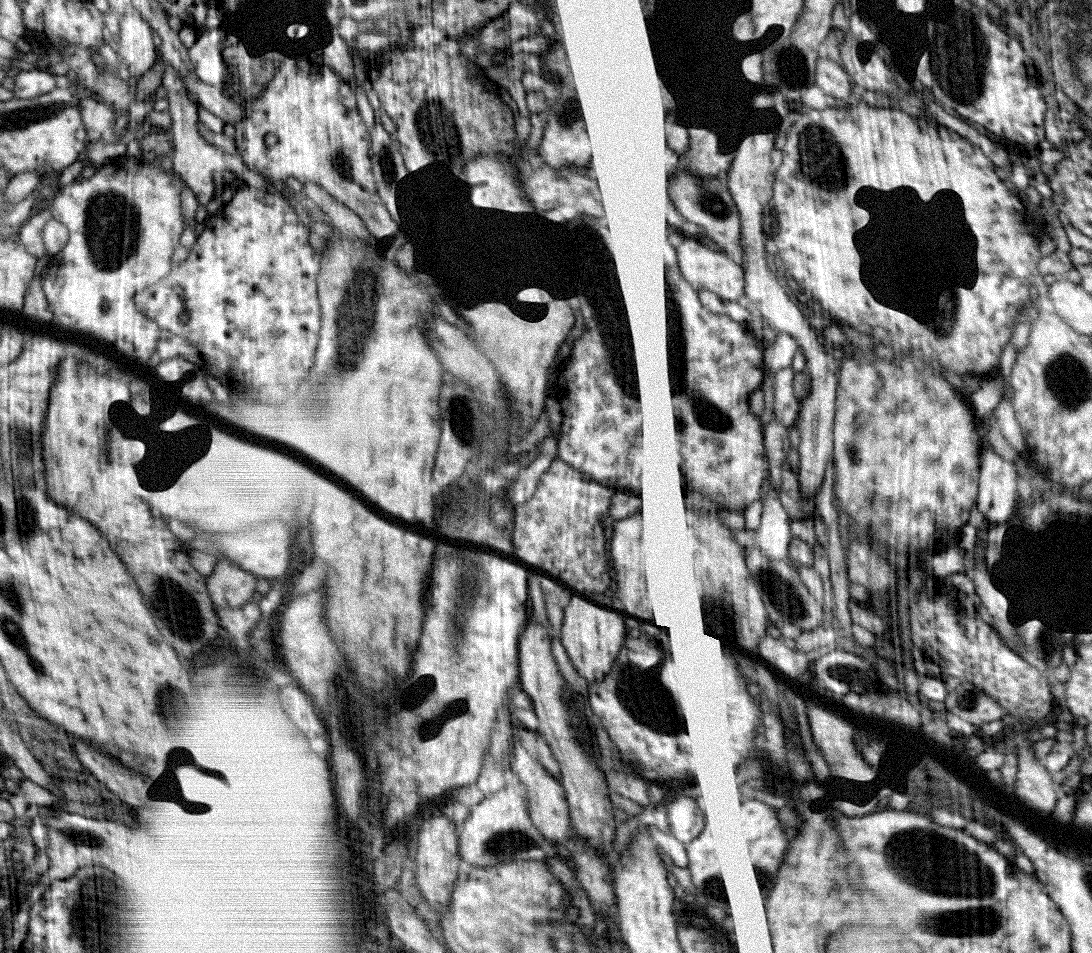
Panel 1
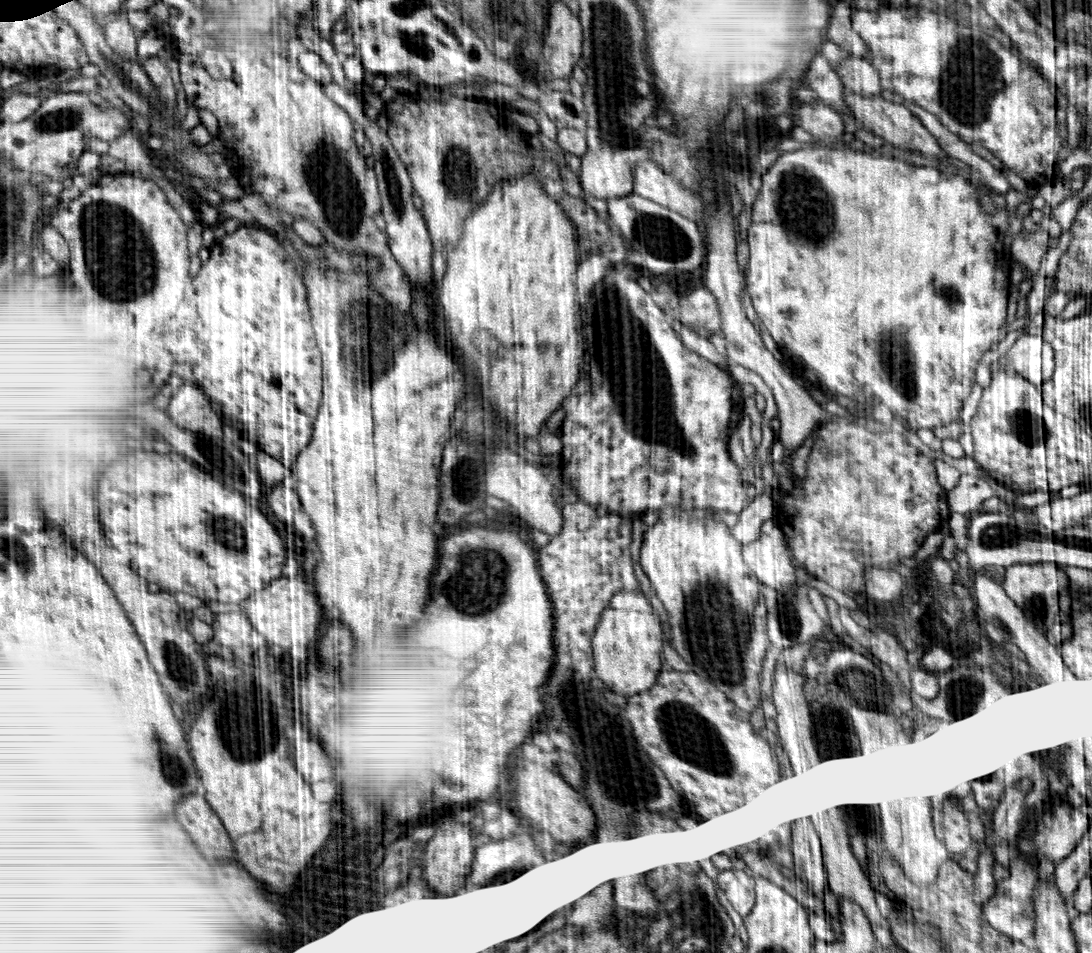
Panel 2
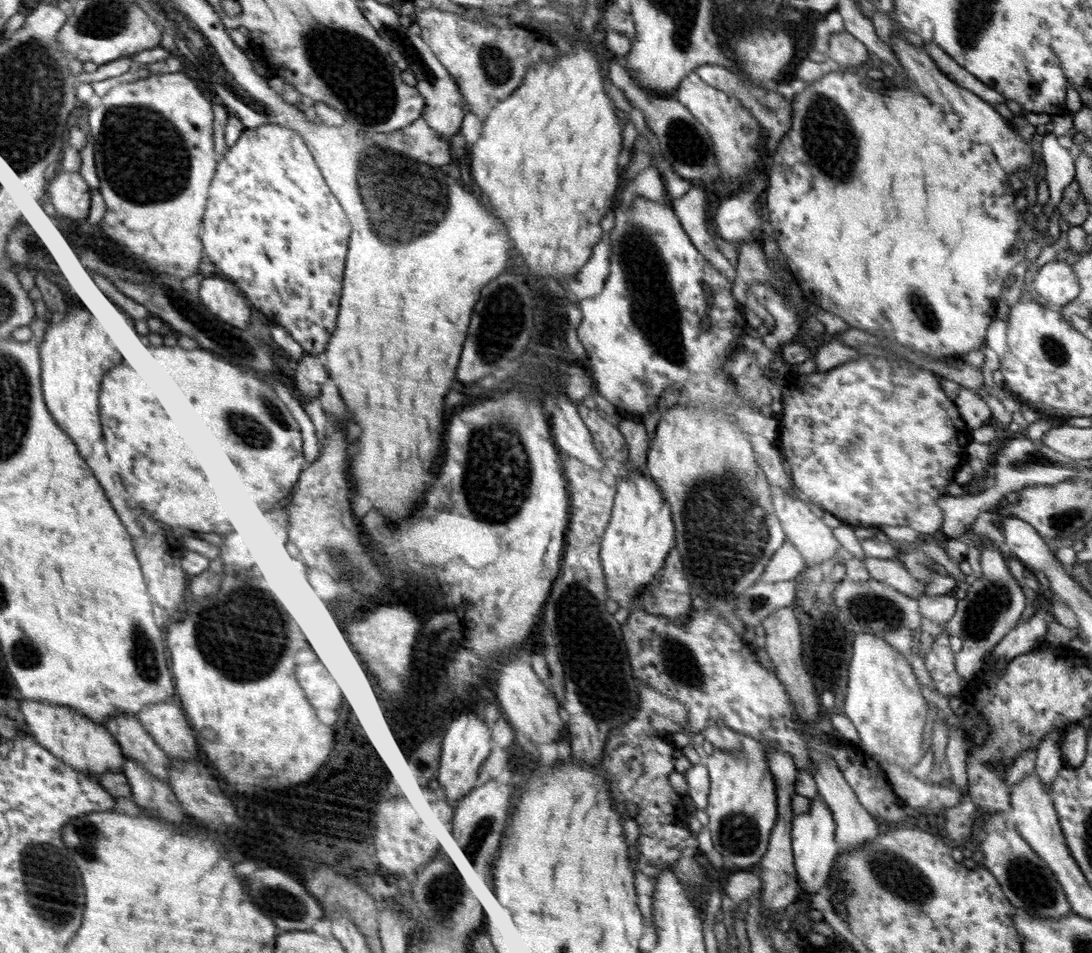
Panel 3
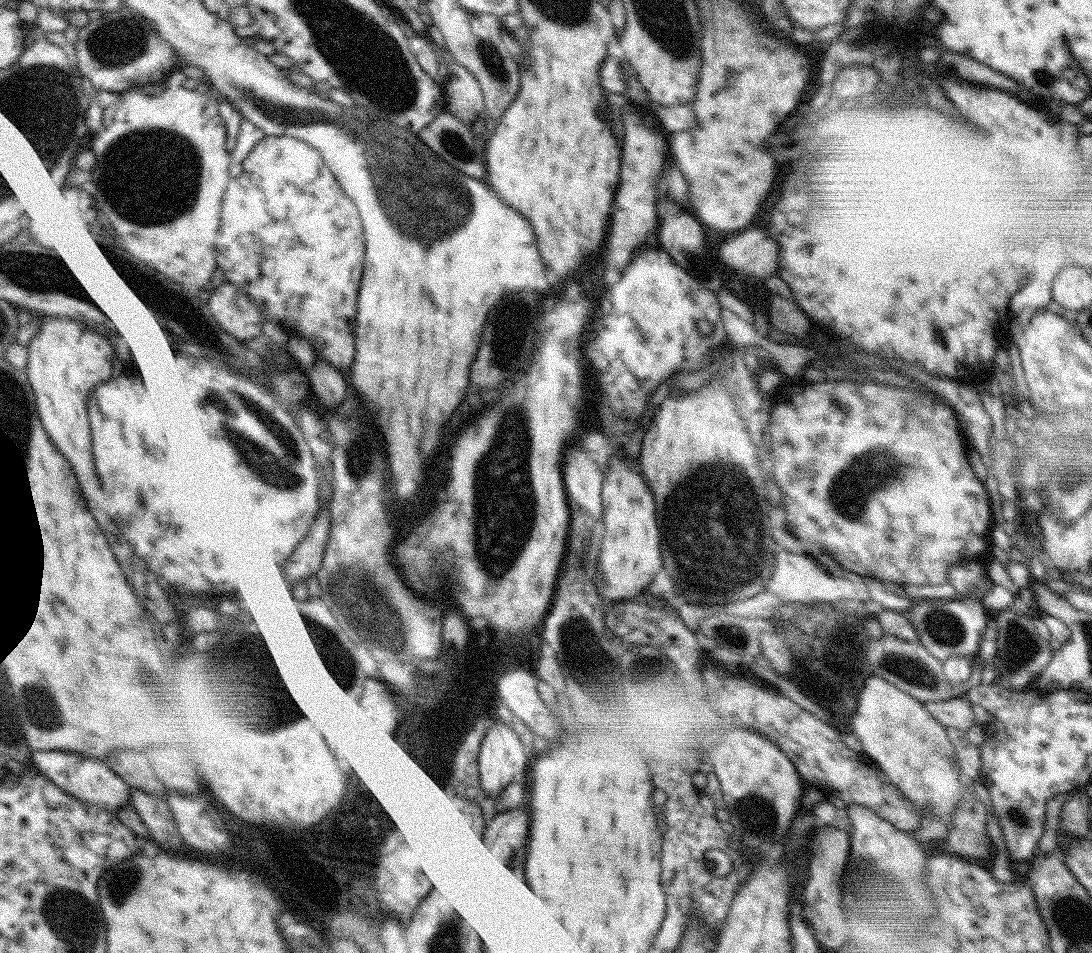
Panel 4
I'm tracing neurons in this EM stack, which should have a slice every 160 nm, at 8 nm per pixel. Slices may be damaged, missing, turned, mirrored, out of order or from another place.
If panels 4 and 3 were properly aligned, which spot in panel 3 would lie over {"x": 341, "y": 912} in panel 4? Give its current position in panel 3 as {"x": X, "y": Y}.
{"x": 329, "y": 854}

